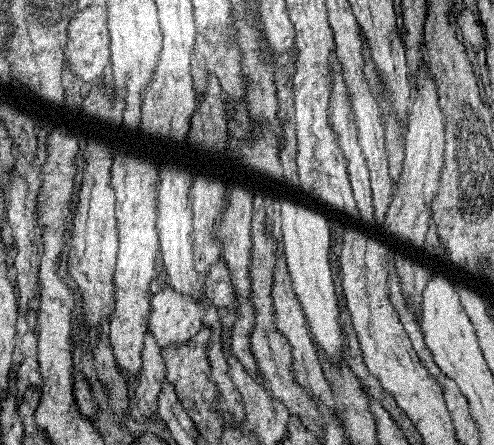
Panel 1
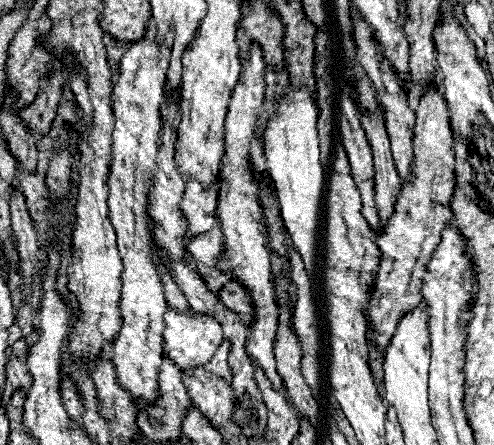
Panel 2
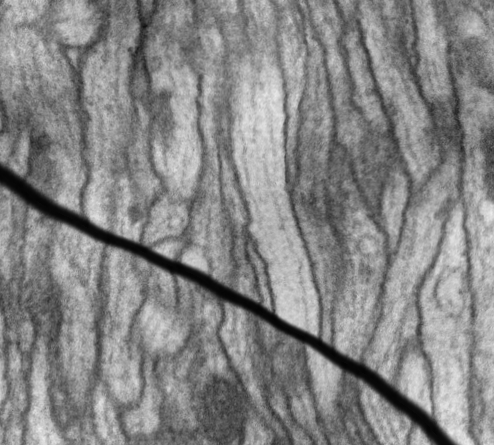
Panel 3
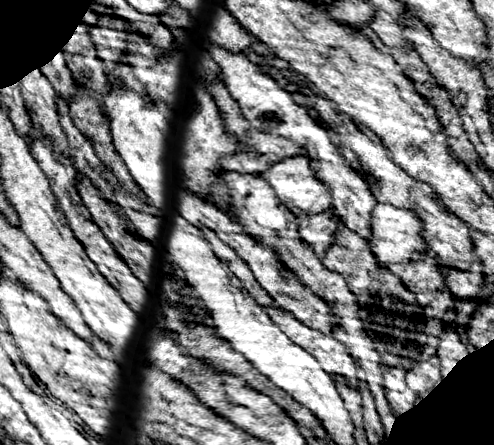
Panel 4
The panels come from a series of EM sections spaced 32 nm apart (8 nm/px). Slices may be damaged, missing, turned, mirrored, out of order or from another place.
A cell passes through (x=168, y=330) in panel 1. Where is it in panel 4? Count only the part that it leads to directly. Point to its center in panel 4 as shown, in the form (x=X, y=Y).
(x=396, y=233)

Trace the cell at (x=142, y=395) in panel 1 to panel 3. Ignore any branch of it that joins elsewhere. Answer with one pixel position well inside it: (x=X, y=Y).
(x=146, y=419)

